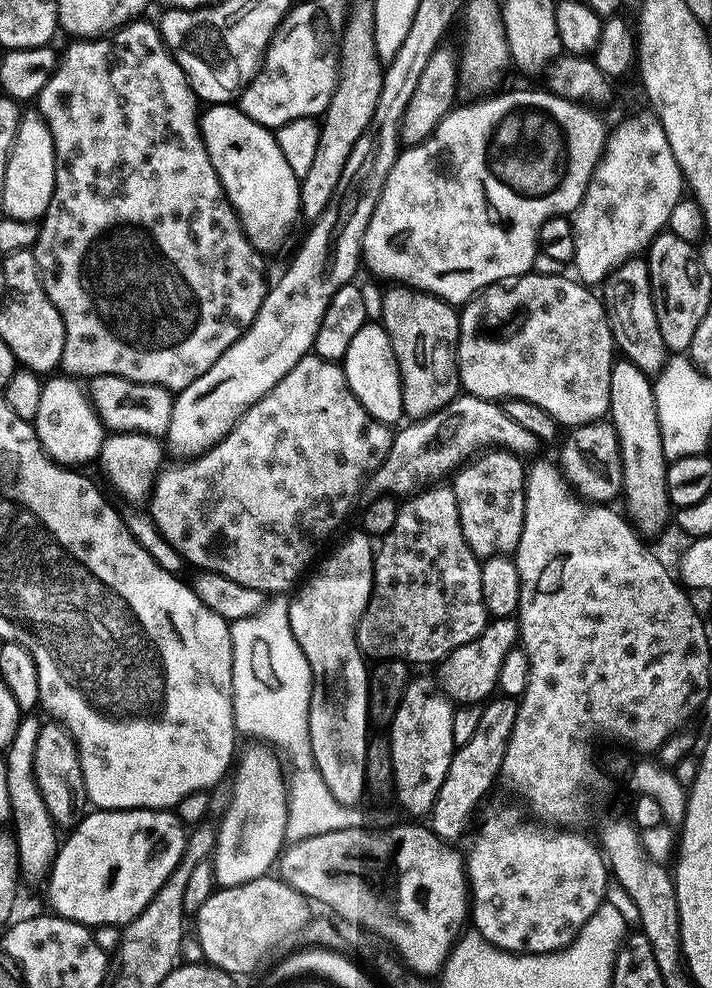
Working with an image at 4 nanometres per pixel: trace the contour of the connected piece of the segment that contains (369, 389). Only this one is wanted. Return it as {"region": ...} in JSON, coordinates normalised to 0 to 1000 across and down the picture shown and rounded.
{"region":[[[514,327],[508,330],[508,334],[503,334],[503,338],[497,338],[492,351],[486,353],[480,371],[492,395],[520,421],[534,426],[535,429],[546,431],[563,428],[567,421],[565,387],[559,366],[553,362],[553,350],[548,350],[548,342],[542,338],[538,328]]]}

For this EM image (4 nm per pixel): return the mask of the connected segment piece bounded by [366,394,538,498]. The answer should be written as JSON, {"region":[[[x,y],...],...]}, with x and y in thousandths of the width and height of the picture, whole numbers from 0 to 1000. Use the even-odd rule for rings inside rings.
{"region":[[[656,399],[642,401],[610,419],[570,429],[560,434],[562,438],[558,436],[552,440],[551,450],[537,472],[514,487],[518,495],[529,494],[529,499],[549,500],[556,504],[583,500],[622,487],[618,485],[628,478],[639,479],[653,467],[687,451],[722,457],[732,464],[756,453],[750,439],[733,435],[733,431],[728,431],[722,423],[711,423],[701,408]]]}

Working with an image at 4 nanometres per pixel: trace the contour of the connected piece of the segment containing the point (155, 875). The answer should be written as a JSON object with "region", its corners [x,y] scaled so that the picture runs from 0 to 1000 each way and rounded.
{"region":[[[159,818],[125,821],[91,846],[96,847],[91,850],[88,847],[65,892],[67,911],[73,914],[72,922],[105,935],[176,937],[205,921],[206,915],[250,877],[260,855],[261,835],[242,820]]]}

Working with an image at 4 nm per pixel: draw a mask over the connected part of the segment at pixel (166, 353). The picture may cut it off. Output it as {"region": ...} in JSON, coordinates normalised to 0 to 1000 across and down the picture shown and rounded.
{"region":[[[192,18],[173,28],[163,29],[154,38],[112,38],[101,43],[87,53],[76,72],[56,92],[53,112],[76,140],[79,187],[70,209],[62,214],[48,254],[65,298],[87,318],[93,350],[87,354],[84,372],[97,382],[128,383],[154,379],[195,389],[221,389],[246,399],[267,391],[272,383],[284,383],[284,379],[289,379],[289,374],[295,374],[295,370],[312,362],[315,355],[334,346],[368,310],[379,290],[379,283],[371,280],[372,260],[348,244],[348,238],[343,236],[343,230],[295,164],[295,156],[289,156],[287,142],[281,139],[275,105],[278,98],[270,92],[264,76],[232,47],[223,27],[218,23],[206,24],[202,18]]]}

